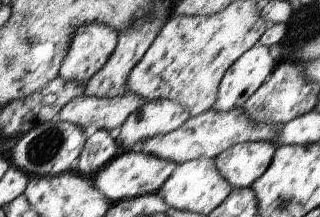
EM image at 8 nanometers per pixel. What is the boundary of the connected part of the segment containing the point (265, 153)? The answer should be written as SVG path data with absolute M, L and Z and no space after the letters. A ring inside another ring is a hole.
M242 142L214 158L215 166L233 189L250 187L271 166L276 147L271 142Z

